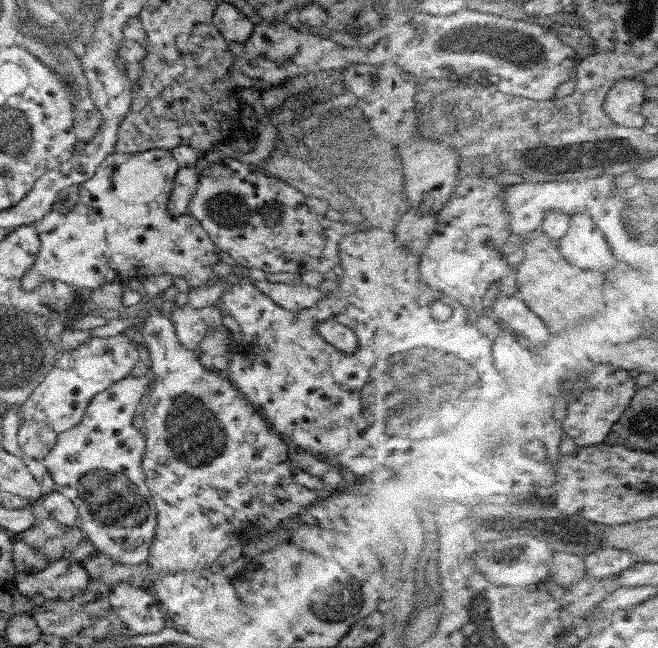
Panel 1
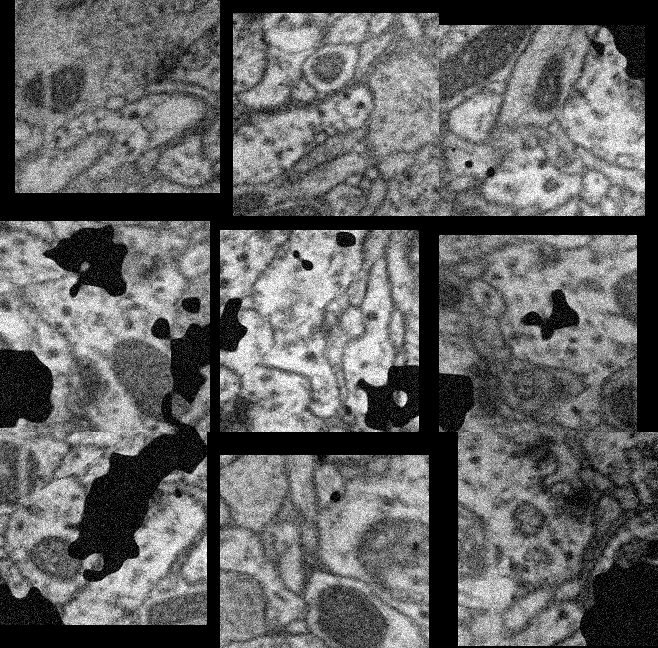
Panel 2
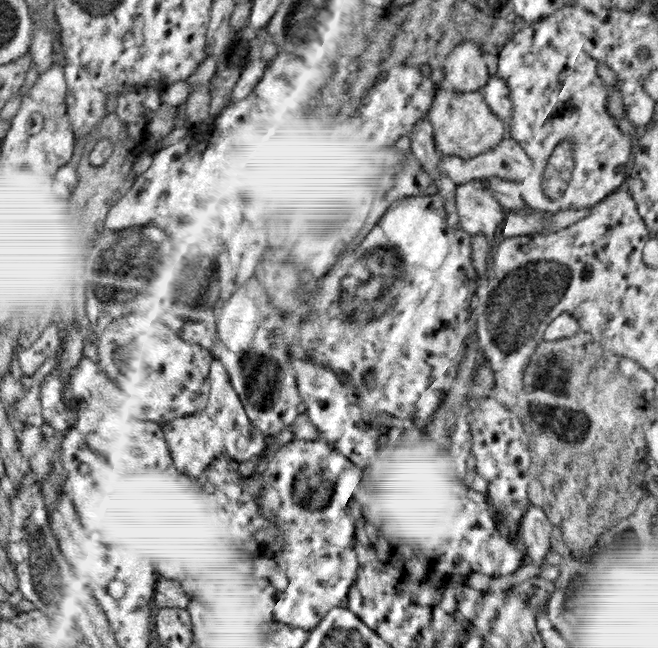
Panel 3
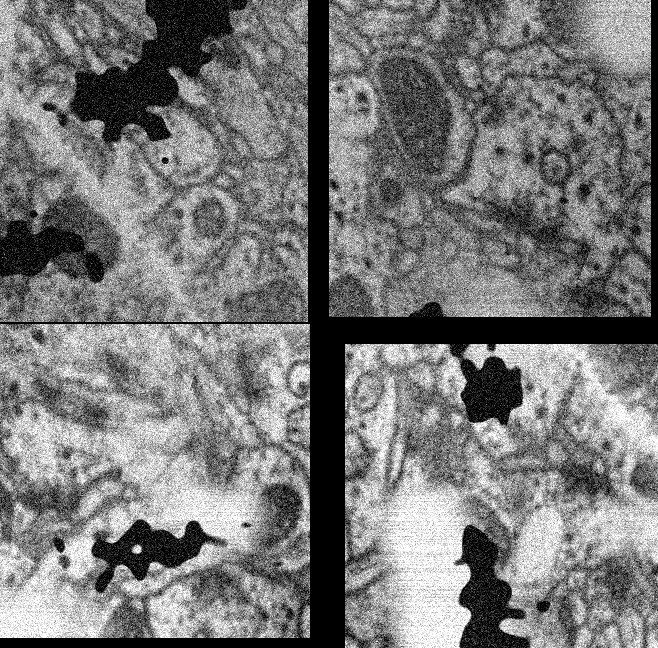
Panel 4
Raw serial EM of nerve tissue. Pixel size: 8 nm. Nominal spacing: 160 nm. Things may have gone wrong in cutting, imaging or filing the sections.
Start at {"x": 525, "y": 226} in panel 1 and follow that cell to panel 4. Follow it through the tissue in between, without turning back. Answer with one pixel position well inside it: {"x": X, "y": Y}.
{"x": 253, "y": 625}

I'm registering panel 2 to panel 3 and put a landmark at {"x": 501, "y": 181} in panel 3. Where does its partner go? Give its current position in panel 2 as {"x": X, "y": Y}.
{"x": 66, "y": 431}

